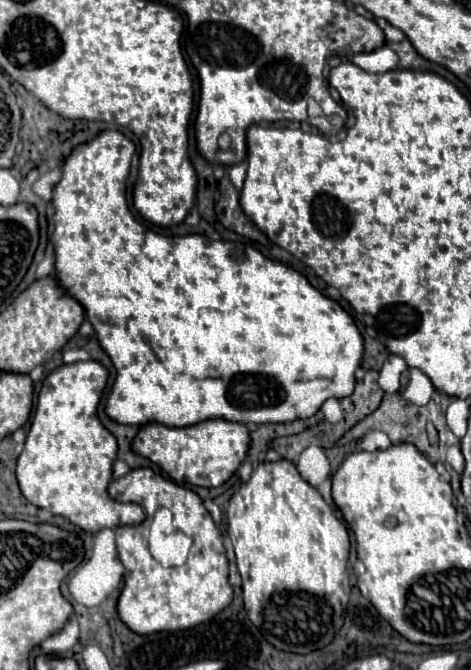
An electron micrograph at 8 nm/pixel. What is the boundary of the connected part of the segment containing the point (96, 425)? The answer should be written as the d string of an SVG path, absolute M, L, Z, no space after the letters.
M95 360L53 370L43 380L31 428L15 470L21 494L33 506L65 516L71 524L89 534L103 528L135 526L145 520L145 512L139 504L121 504L107 494L117 442L97 418L97 404L105 384L107 370Z

